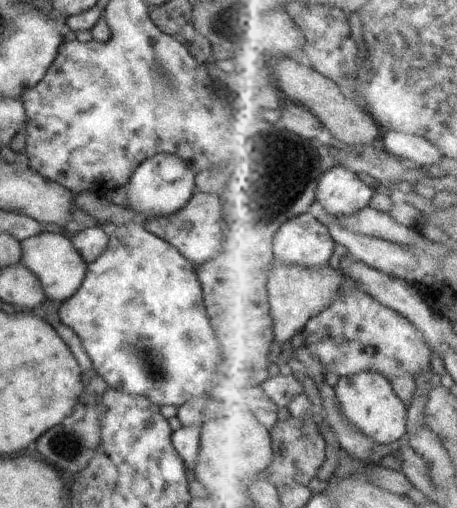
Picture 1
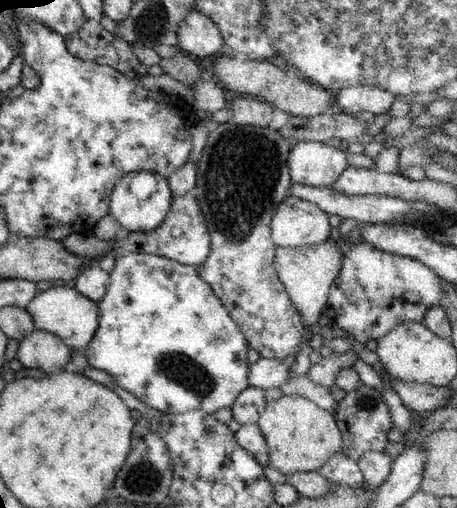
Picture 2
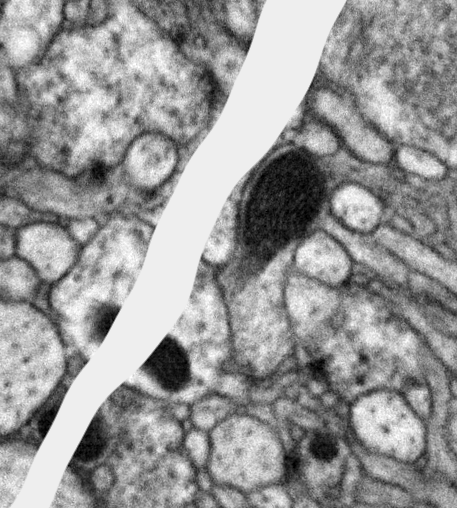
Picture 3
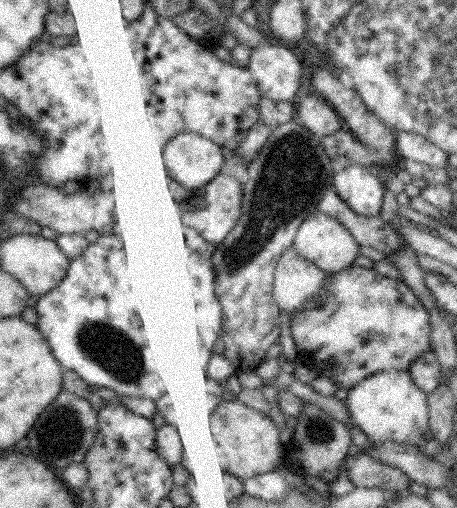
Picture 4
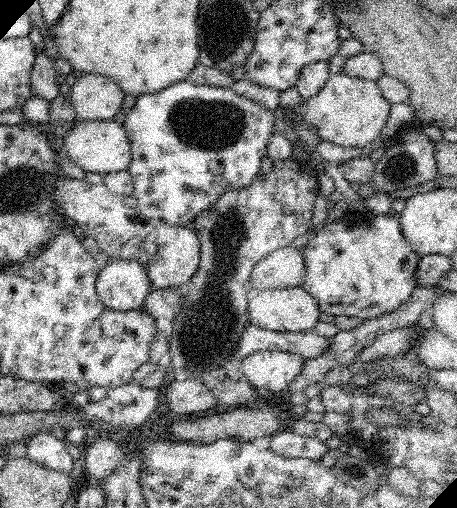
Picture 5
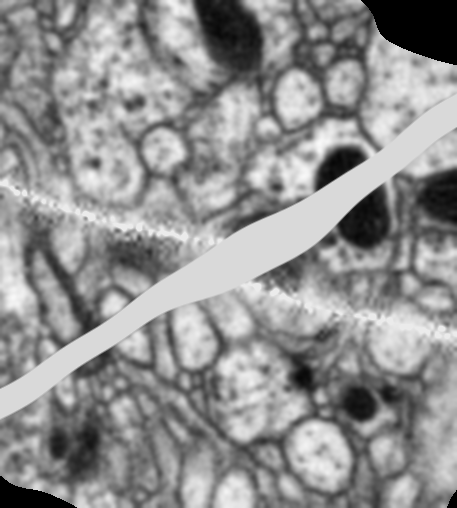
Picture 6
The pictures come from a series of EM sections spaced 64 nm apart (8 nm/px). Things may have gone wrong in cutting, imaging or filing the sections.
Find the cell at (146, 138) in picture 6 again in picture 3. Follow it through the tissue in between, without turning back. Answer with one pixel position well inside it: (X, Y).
(150, 161)

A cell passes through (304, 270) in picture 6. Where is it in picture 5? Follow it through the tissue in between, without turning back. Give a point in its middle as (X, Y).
(243, 227)

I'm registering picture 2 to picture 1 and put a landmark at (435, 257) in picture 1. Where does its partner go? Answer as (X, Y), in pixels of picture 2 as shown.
(426, 193)

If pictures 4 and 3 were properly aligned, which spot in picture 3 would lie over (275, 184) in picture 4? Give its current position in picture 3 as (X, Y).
(267, 205)

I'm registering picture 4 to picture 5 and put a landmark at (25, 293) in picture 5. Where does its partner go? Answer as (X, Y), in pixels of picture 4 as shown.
(75, 102)

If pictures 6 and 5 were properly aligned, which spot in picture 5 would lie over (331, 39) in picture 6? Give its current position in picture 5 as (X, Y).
(50, 98)

